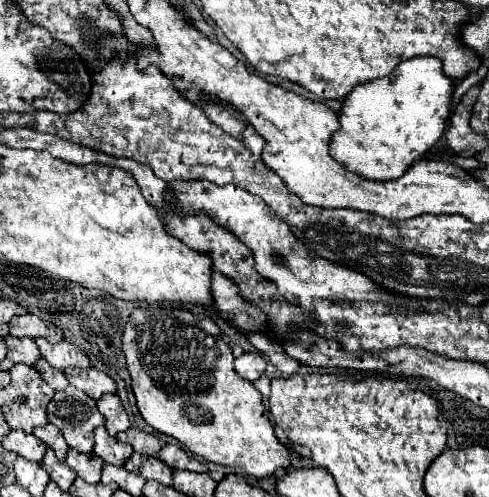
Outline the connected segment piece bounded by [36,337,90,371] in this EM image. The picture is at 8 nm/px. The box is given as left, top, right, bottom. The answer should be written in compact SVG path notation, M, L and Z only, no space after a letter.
M38 337L38 339L36 339L36 345L38 345L42 357L44 357L54 369L64 371L64 369L68 369L68 367L80 367L80 369L90 367L88 357L86 357L78 347L74 347L72 343L68 343L66 339L60 341L60 343L56 343L56 345L52 345L52 343L48 343L44 337Z

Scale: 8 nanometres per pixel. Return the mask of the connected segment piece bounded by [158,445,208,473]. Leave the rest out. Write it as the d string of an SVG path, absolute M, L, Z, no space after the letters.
M164 445L158 453L158 459L164 461L172 469L184 469L184 471L194 471L194 473L208 473L208 467L200 463L198 459L190 457L184 449L176 445Z

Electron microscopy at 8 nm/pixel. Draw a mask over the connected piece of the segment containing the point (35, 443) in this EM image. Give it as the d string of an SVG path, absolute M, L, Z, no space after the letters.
M12 429L12 431L4 437L2 445L4 445L8 451L12 451L12 453L28 459L28 461L36 461L36 463L42 461L44 451L46 451L46 445L44 445L40 439L36 439L36 437L30 435L30 433L16 431L16 429Z

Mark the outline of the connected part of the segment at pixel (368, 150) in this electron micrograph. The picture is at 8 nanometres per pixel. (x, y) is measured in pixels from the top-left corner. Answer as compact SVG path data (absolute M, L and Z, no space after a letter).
M414 57L396 67L384 79L372 79L354 87L352 93L346 95L342 109L338 113L340 129L330 137L330 155L334 161L342 163L346 171L360 175L366 181L392 181L404 175L404 171L416 163L426 151L440 139L446 129L446 119L450 115L454 93L454 81L444 75L442 63L434 57Z

